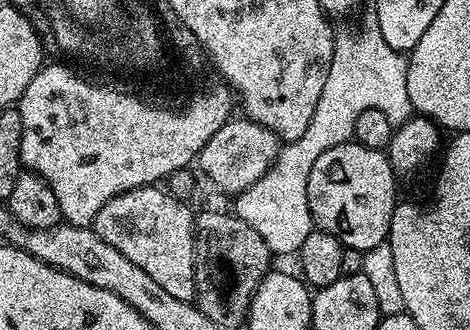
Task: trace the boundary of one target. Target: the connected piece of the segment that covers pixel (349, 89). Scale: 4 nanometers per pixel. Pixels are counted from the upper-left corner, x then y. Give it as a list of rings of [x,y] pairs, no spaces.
[[[377,27],[364,30],[355,41],[342,36],[335,40],[324,91],[320,91],[320,103],[316,103],[316,111],[312,111],[308,131],[304,131],[300,139],[283,144],[263,177],[236,197],[236,215],[262,236],[271,254],[297,254],[304,239],[308,239],[312,232],[308,207],[308,175],[312,163],[316,163],[324,151],[353,138],[356,115],[360,115],[360,111],[384,111],[395,127],[410,120],[412,106],[408,99],[407,64],[407,58],[399,50],[388,47]]]

